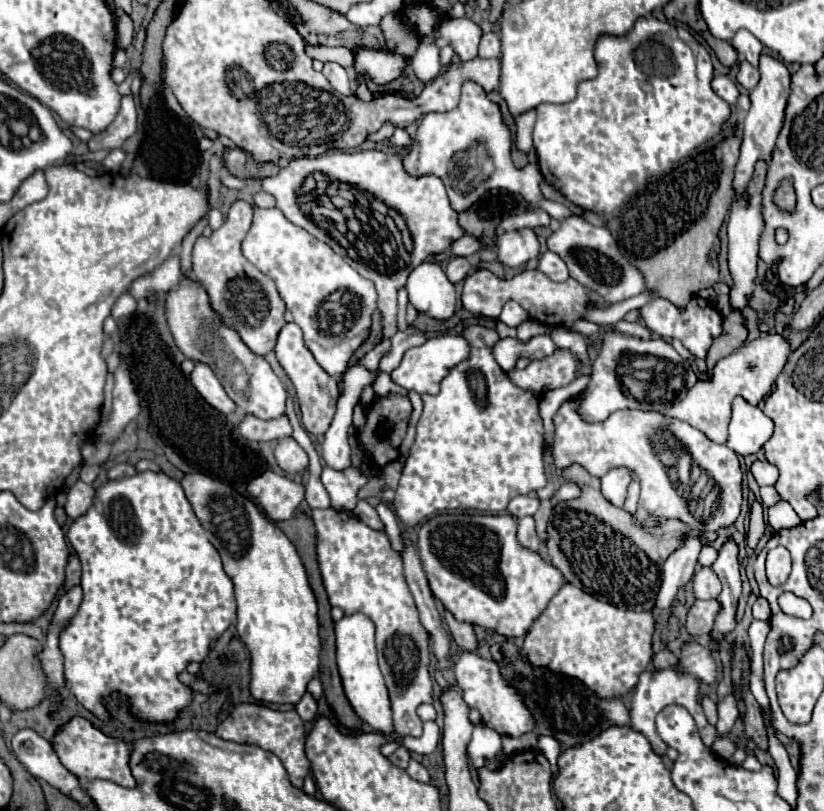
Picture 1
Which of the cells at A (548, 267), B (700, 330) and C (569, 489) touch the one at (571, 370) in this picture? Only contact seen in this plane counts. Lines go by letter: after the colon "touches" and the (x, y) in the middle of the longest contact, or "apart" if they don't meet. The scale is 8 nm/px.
A: apart
B: apart
C: apart

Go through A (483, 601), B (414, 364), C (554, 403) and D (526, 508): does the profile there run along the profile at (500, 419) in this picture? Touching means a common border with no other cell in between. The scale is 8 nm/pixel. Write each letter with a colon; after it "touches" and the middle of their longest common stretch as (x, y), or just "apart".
A: touches (462, 511)
B: touches (453, 367)
C: touches (542, 422)
D: touches (512, 498)

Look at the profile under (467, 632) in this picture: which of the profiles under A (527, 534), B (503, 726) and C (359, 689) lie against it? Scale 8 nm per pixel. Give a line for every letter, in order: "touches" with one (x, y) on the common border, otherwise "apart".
A: apart
B: touches (468, 650)
C: apart

